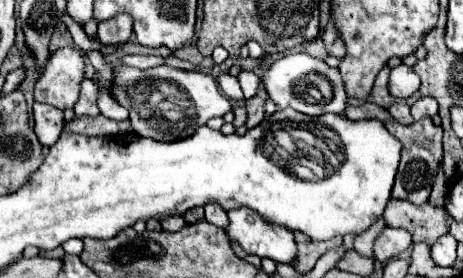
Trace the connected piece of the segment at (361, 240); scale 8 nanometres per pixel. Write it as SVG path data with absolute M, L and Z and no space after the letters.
M383 218L378 220L376 224L373 224L368 231L357 236L354 240L354 249L362 256L374 258L373 245L377 236L381 233L385 227L385 221Z

